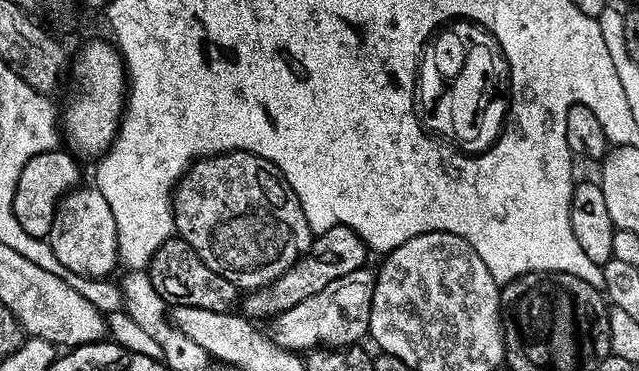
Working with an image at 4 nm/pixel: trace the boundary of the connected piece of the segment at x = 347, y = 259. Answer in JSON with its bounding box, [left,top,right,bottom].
[242,225,370,319]

